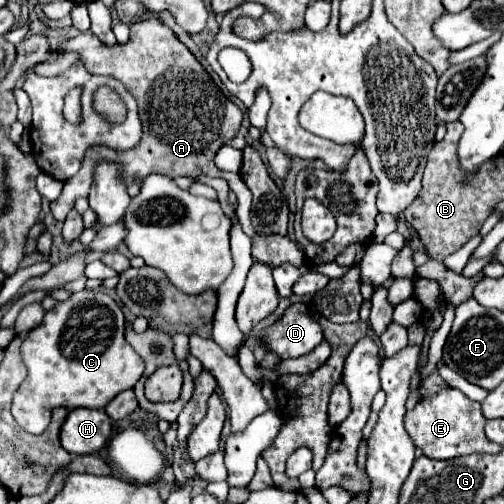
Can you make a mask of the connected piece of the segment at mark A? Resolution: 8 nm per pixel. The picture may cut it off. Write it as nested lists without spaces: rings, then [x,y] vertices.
[[[148,17],[144,21],[130,25],[130,39],[124,45],[102,45],[102,41],[94,37],[94,33],[86,31],[74,39],[64,41],[56,49],[56,53],[76,53],[80,61],[86,65],[86,69],[90,69],[90,73],[112,75],[120,79],[138,101],[140,119],[144,127],[144,137],[140,145],[130,151],[120,153],[108,147],[98,147],[98,149],[94,147],[86,153],[82,169],[64,183],[62,195],[50,205],[56,221],[66,219],[68,211],[74,207],[74,201],[78,197],[88,197],[94,165],[98,165],[98,161],[118,161],[122,169],[126,169],[126,185],[134,181],[140,183],[150,173],[160,173],[170,179],[188,177],[192,181],[196,181],[198,175],[202,173],[208,177],[226,179],[230,189],[236,193],[238,197],[236,211],[244,233],[248,233],[248,237],[252,239],[252,257],[268,265],[280,265],[280,263],[292,263],[294,267],[304,265],[304,253],[294,241],[280,235],[260,235],[254,229],[250,221],[250,203],[252,203],[250,189],[246,189],[244,181],[238,175],[218,171],[218,167],[214,165],[216,151],[236,137],[242,121],[242,111],[230,99],[224,97],[224,93],[206,73],[206,69],[176,37],[176,33],[162,23],[162,19]]]

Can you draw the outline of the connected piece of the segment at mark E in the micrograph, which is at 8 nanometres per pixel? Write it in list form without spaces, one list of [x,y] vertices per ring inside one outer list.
[[[454,387],[424,397],[410,413],[406,413],[404,425],[414,445],[422,449],[422,453],[430,459],[454,459],[460,455],[470,455],[474,451],[476,453],[500,451],[500,447],[496,443],[490,443],[488,437],[484,435],[486,417],[482,415],[480,403],[470,401],[462,391]]]

